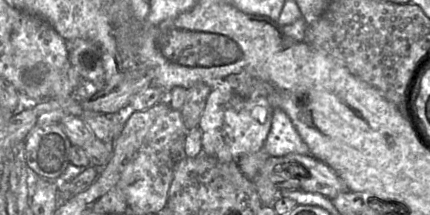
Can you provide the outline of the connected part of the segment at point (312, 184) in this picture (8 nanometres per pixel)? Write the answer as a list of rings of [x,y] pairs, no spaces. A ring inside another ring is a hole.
[[[288,154],[290,164],[306,169],[306,174],[299,177],[299,189],[309,193],[319,193],[333,199],[347,191],[344,181],[327,164],[312,155]]]

